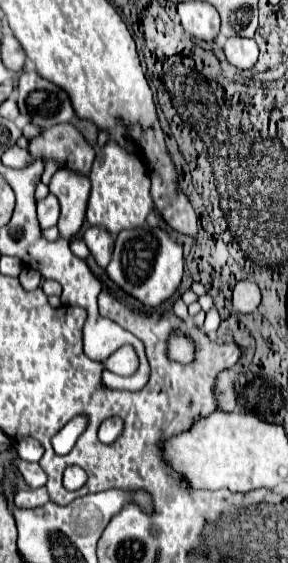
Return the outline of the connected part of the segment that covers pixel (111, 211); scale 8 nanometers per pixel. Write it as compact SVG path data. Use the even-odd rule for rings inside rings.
M109 141L97 149L93 167L89 171L91 181L91 197L87 205L87 221L89 225L105 227L111 235L117 235L123 229L133 229L143 225L147 215L153 211L151 197L151 179L139 155L117 145L117 141Z

